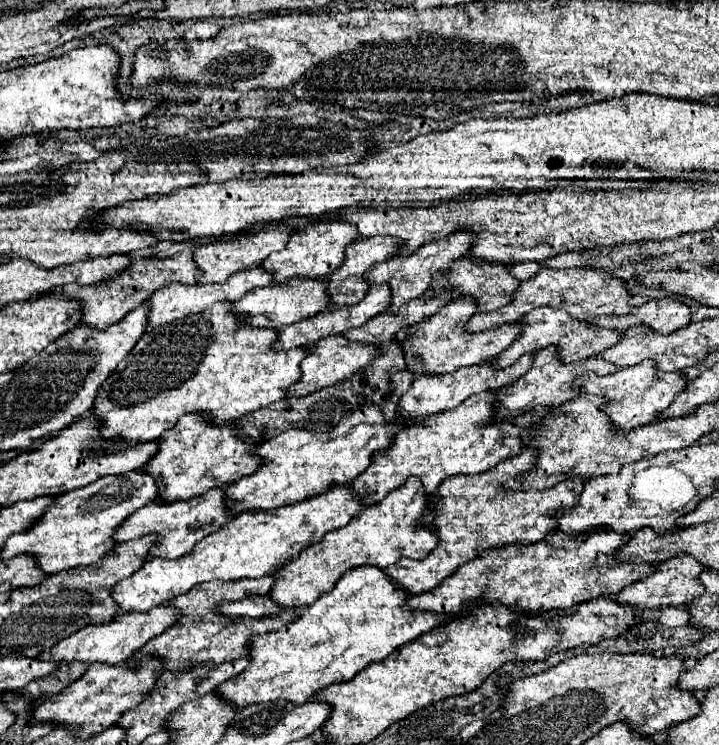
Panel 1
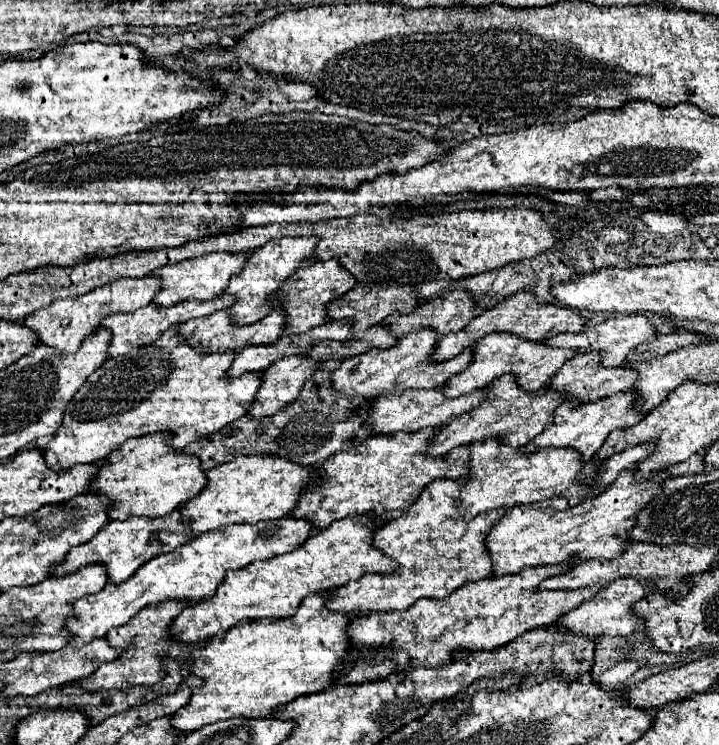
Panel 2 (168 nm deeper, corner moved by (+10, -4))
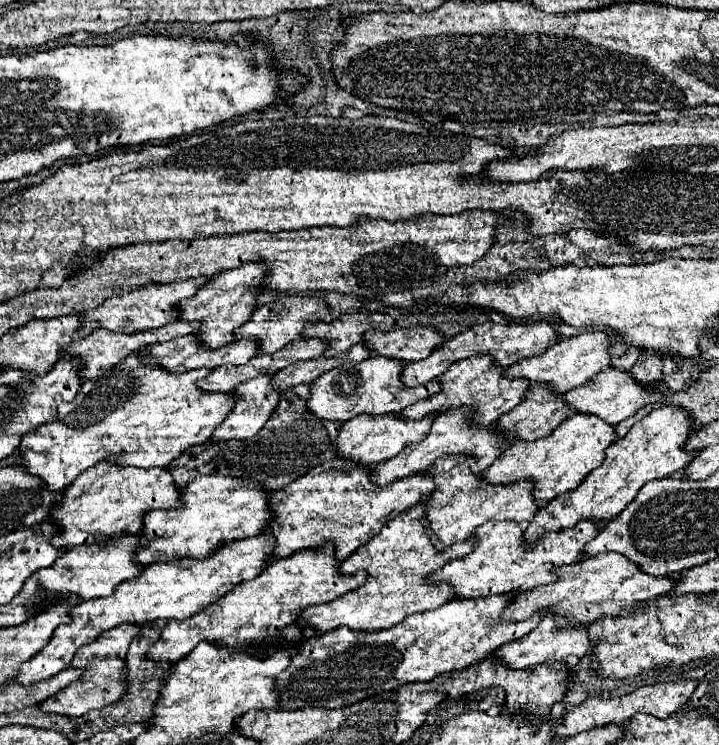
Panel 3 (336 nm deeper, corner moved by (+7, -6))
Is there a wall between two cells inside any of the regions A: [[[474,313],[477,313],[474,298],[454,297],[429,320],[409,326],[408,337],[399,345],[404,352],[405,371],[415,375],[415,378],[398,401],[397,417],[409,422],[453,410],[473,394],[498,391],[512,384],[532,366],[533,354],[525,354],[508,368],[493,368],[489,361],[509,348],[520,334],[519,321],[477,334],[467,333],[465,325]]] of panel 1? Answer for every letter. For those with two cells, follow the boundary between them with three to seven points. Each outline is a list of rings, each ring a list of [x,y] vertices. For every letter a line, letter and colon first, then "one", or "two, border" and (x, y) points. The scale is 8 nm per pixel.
A: two, border (488, 361), (463, 366), (441, 375), (415, 376)

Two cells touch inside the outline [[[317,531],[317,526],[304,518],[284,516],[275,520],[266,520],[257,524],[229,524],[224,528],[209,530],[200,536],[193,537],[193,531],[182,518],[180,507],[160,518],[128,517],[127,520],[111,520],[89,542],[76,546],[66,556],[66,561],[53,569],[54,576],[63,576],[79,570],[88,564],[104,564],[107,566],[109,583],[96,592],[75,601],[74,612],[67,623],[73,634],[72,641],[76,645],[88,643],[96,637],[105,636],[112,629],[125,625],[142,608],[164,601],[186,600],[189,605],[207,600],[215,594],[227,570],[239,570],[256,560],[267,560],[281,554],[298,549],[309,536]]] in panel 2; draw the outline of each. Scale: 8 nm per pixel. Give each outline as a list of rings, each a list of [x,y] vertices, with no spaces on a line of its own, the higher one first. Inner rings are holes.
[[[180,507],[160,518],[131,516],[127,520],[111,520],[89,542],[70,550],[64,564],[53,569],[53,575],[70,574],[88,564],[104,564],[107,566],[109,583],[118,584],[128,580],[152,558],[173,552],[192,538],[192,528],[184,523]]]
[[[289,515],[257,524],[229,524],[204,532],[177,550],[152,558],[125,582],[108,583],[99,592],[75,601],[74,612],[67,623],[69,632],[73,634],[72,641],[81,645],[105,636],[110,630],[125,625],[133,616],[141,613],[142,608],[159,602],[186,600],[192,605],[207,600],[222,584],[227,570],[239,570],[256,560],[293,552],[315,531],[317,526],[312,522]]]

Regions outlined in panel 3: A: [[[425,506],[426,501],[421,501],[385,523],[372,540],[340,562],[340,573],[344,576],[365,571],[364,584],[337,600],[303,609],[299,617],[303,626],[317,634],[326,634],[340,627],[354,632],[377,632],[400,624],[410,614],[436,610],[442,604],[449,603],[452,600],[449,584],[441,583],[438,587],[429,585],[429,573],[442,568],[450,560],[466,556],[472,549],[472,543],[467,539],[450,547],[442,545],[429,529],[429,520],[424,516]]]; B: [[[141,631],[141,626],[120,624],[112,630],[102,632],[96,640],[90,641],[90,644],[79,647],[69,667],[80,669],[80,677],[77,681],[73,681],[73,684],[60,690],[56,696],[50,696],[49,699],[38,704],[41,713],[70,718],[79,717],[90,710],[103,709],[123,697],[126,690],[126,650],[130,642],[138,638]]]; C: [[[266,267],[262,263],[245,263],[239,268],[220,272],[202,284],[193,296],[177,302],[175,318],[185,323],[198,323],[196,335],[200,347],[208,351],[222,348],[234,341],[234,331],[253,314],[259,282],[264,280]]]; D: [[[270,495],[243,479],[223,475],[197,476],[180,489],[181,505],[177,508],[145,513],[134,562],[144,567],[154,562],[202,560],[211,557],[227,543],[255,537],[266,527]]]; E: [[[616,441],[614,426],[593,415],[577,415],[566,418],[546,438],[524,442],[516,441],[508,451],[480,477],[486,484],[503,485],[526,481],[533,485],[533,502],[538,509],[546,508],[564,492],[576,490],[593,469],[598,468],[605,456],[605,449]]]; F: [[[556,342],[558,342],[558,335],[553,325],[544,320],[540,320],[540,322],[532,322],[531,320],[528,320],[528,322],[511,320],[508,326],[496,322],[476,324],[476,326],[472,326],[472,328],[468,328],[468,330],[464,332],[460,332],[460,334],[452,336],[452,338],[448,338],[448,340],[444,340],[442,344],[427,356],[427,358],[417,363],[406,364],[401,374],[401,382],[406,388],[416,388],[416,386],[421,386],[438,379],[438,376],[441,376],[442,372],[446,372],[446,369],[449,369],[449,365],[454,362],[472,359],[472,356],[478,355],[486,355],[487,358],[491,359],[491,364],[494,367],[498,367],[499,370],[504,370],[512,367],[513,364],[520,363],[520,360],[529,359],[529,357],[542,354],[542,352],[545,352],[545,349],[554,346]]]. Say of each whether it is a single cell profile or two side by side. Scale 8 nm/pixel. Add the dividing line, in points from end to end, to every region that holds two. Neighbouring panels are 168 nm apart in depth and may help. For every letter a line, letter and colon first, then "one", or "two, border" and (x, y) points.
A: one
B: one
C: one
D: one
E: one
F: one

